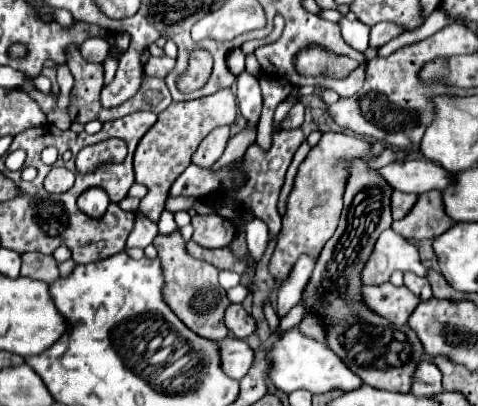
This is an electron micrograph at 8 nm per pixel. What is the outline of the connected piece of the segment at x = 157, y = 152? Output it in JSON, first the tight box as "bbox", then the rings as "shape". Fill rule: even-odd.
{"bbox":[135,87,237,221],"shape":[[[231,87],[219,89],[213,95],[201,97],[197,101],[171,103],[165,111],[159,113],[157,123],[141,137],[135,151],[135,181],[147,185],[149,193],[141,199],[139,211],[151,221],[159,221],[161,211],[165,209],[167,191],[173,181],[191,165],[191,157],[199,147],[201,139],[219,125],[231,125],[237,115],[237,101]]]}

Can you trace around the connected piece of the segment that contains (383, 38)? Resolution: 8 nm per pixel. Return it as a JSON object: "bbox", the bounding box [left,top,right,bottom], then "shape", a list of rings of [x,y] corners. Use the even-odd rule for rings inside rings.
{"bbox":[369,23,407,47],"shape":[[[377,23],[371,27],[371,39],[369,39],[369,45],[371,47],[381,47],[385,45],[387,41],[391,41],[393,37],[405,33],[407,29],[401,27],[401,25],[395,25],[395,23]]]}

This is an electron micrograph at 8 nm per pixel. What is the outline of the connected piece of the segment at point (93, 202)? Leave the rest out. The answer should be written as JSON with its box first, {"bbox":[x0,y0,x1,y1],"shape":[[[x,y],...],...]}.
{"bbox":[77,187,109,219],"shape":[[[91,187],[83,191],[77,199],[77,207],[93,219],[99,219],[107,211],[107,205],[109,205],[109,197],[99,187]]]}

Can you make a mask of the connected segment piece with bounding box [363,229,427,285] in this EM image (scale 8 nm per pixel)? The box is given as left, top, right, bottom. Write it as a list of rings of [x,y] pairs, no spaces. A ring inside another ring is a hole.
[[[387,229],[375,243],[373,255],[363,269],[363,281],[365,285],[381,285],[389,281],[393,271],[411,271],[423,277],[427,269],[419,261],[417,247],[393,229]]]

